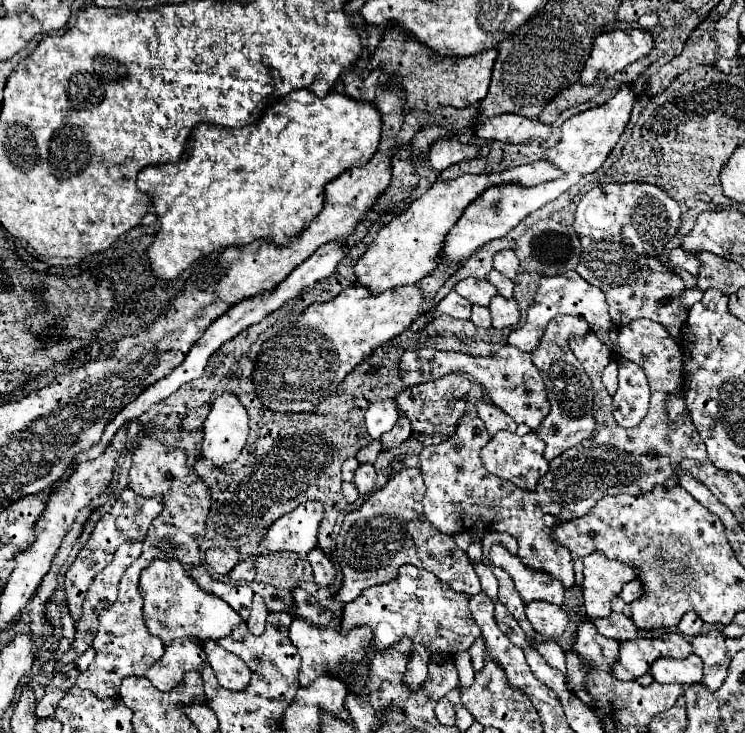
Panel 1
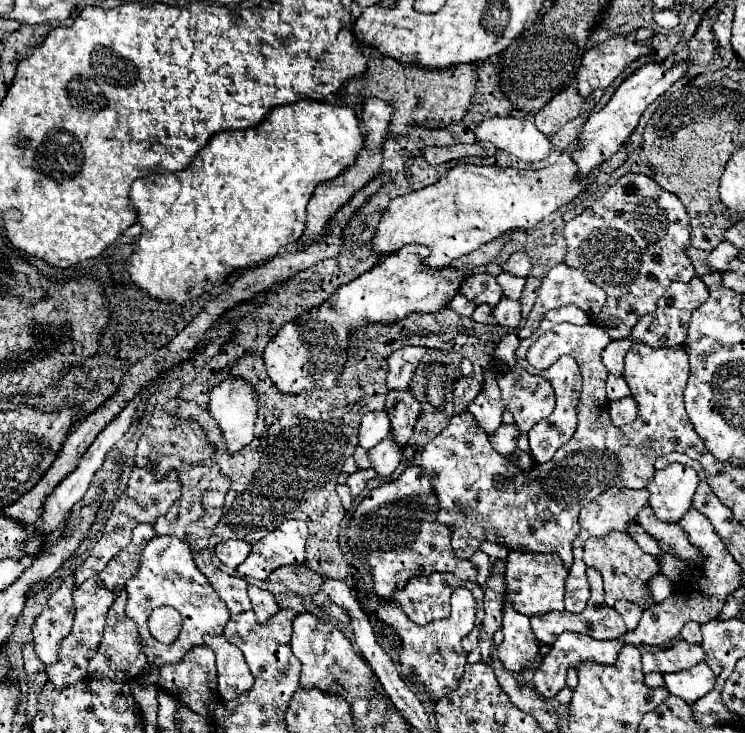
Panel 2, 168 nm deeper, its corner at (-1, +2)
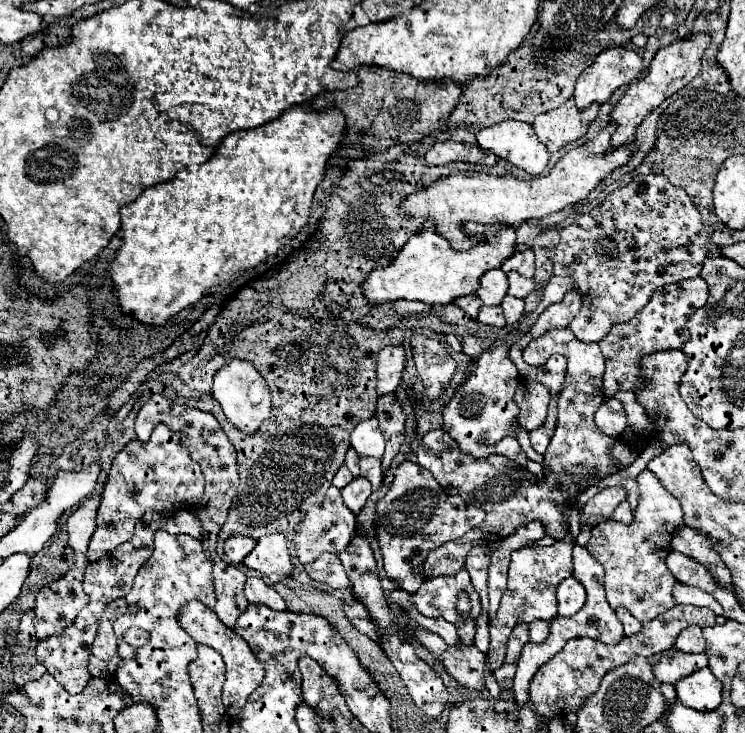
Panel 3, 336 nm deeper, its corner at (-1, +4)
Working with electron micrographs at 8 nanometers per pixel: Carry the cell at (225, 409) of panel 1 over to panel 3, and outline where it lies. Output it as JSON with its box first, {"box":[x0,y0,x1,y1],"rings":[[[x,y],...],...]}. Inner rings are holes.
{"box":[212,357,270,435],"rings":[[[236,357],[230,359],[222,369],[216,371],[212,389],[216,389],[216,391],[212,391],[212,395],[222,405],[224,415],[228,417],[228,421],[234,423],[246,435],[256,433],[260,423],[270,417],[270,391],[268,391],[268,385],[250,361],[236,359]]]}

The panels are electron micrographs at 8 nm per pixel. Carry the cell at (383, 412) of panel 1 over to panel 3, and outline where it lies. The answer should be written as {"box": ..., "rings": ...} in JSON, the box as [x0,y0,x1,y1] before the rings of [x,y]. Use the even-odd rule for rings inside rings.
{"box":[350,417,384,459],"rings":[[[376,417],[360,421],[350,435],[350,447],[356,449],[360,457],[376,457],[380,459],[384,453],[384,437],[380,433]]]}

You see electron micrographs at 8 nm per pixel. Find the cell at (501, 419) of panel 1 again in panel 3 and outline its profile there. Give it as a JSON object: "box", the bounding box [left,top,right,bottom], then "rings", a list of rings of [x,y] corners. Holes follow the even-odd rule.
{"box":[496,437,528,467],"rings":[[[504,437],[504,441],[500,441],[500,443],[496,445],[496,453],[498,453],[498,455],[504,455],[504,457],[508,457],[508,459],[512,459],[512,461],[516,461],[516,463],[522,465],[522,467],[526,467],[526,463],[528,463],[528,457],[526,457],[526,453],[522,451],[520,443],[518,443],[516,439],[512,439],[512,437]]]}

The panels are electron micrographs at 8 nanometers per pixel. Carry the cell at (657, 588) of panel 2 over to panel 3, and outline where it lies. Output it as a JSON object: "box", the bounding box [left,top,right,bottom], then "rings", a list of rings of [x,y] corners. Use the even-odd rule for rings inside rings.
{"box":[674,583,727,619],"rings":[[[678,583],[676,589],[674,589],[674,597],[676,597],[678,603],[688,603],[688,605],[694,605],[694,607],[706,607],[706,609],[714,611],[716,615],[722,615],[727,619],[724,609],[718,605],[718,601],[710,593],[706,593],[702,589]]]}

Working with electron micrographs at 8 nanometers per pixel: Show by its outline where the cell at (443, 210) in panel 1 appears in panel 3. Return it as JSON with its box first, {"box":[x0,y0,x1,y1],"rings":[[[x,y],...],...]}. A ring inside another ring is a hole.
{"box":[400,123,638,251],"rings":[[[610,123],[592,141],[568,151],[544,177],[524,181],[516,177],[494,177],[486,173],[458,173],[436,181],[436,185],[430,185],[420,193],[414,193],[404,201],[404,205],[400,205],[400,209],[404,209],[404,213],[410,217],[424,217],[424,221],[428,223],[432,221],[438,233],[450,241],[452,249],[464,251],[474,243],[478,243],[480,237],[480,235],[468,237],[462,231],[462,225],[468,221],[486,223],[486,225],[502,223],[502,225],[518,227],[528,219],[546,217],[550,213],[556,213],[560,209],[566,209],[568,205],[586,199],[588,193],[594,191],[594,187],[602,179],[606,179],[614,169],[626,165],[638,149],[636,141],[628,141],[620,147],[612,147],[610,137],[614,129],[616,125]],[[586,145],[592,145],[592,149],[588,149]]]}

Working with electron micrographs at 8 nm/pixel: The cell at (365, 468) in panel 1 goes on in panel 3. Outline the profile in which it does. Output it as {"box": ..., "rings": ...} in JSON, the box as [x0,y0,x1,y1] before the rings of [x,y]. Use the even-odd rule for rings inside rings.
{"box":[342,477,372,515],"rings":[[[356,477],[352,483],[348,483],[348,485],[342,489],[344,503],[346,503],[346,507],[348,507],[354,515],[360,513],[360,509],[362,509],[364,503],[368,501],[370,493],[372,493],[372,489],[370,489],[368,481],[364,481],[362,477]]]}

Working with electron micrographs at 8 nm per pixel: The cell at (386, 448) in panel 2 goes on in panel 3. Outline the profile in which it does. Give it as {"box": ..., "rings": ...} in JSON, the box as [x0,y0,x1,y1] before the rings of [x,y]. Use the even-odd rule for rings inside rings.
{"box":[360,459,382,491],"rings":[[[360,459],[360,475],[370,481],[372,491],[376,491],[382,485],[382,469],[380,469],[380,459]]]}

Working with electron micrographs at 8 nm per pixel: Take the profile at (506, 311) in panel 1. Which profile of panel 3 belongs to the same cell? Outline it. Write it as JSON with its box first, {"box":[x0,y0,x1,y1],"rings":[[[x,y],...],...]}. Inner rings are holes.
{"box":[502,295,524,325],"rings":[[[506,295],[504,301],[502,301],[502,309],[504,309],[506,323],[508,323],[508,325],[514,325],[514,323],[518,323],[518,319],[522,317],[522,311],[524,311],[524,299]]]}

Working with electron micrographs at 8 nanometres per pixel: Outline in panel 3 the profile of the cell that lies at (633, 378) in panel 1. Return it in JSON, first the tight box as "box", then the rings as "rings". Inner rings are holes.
{"box":[596,399,626,437],"rings":[[[608,399],[606,403],[600,405],[600,409],[596,411],[596,425],[602,433],[610,435],[610,437],[620,437],[620,433],[624,431],[626,423],[626,413],[624,407],[618,399]]]}

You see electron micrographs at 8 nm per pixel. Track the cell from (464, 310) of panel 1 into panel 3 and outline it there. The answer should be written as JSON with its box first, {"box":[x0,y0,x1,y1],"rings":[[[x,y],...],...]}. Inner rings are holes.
{"box":[454,295,484,319],"rings":[[[464,295],[464,297],[460,297],[460,299],[456,299],[454,301],[458,307],[462,307],[472,319],[476,319],[476,315],[478,315],[478,309],[484,305],[482,301],[480,301],[480,297],[478,295]]]}

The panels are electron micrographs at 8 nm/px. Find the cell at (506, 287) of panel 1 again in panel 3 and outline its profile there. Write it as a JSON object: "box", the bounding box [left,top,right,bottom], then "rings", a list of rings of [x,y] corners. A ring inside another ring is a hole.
{"box":[508,271,536,299],"rings":[[[516,271],[508,273],[508,281],[510,281],[508,295],[520,297],[520,299],[524,299],[526,295],[530,295],[530,293],[536,289],[536,283],[534,283],[532,279],[526,279],[526,277],[522,277],[522,275],[516,273]]]}

